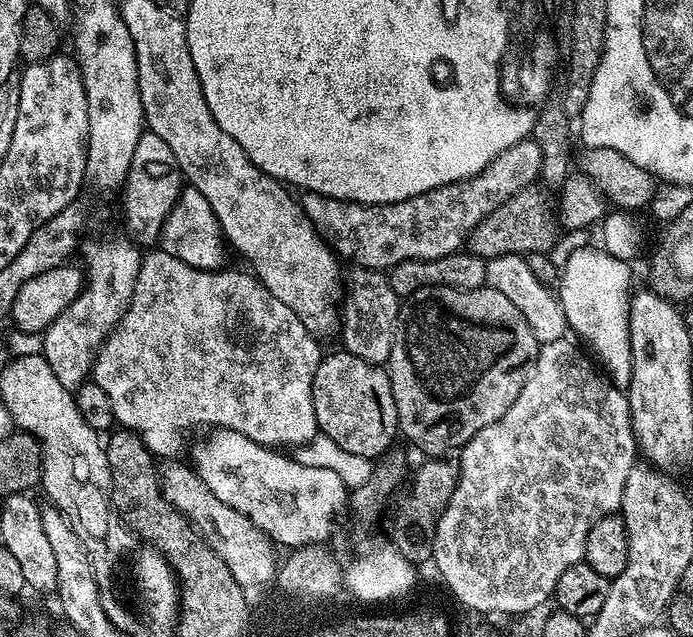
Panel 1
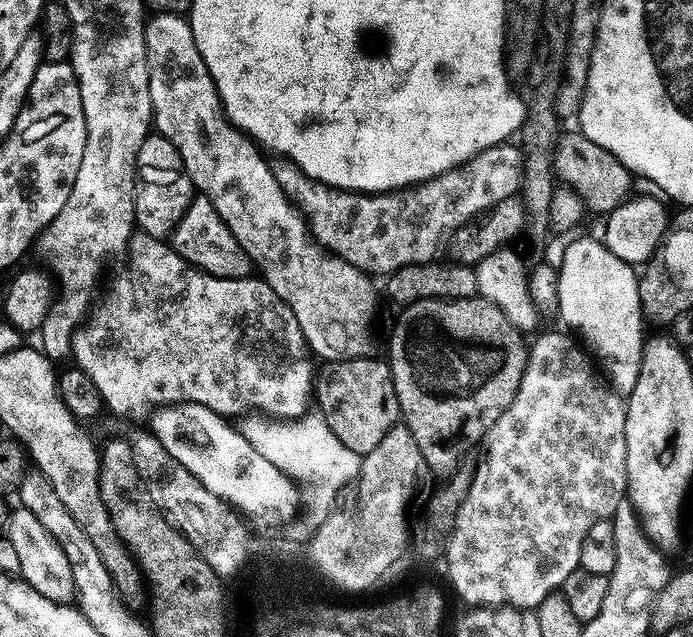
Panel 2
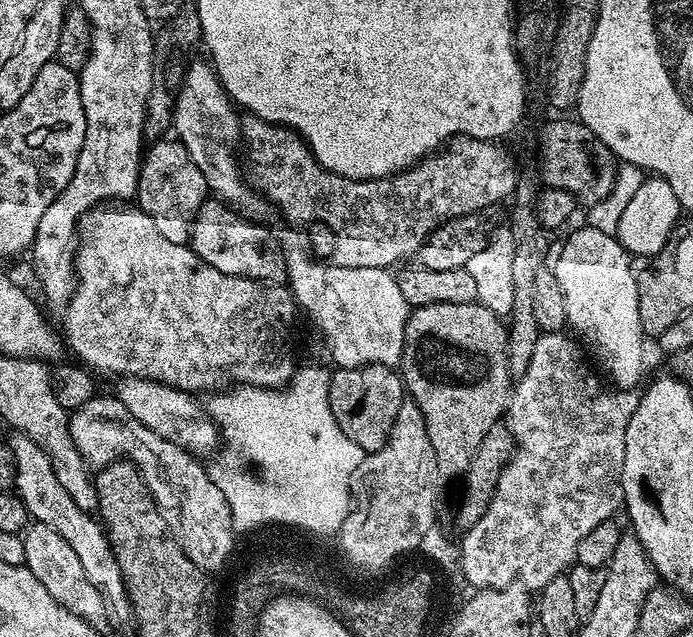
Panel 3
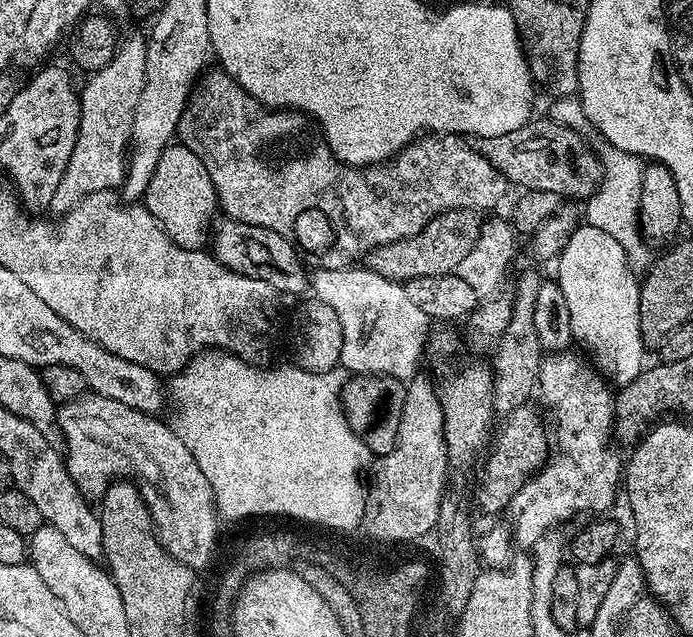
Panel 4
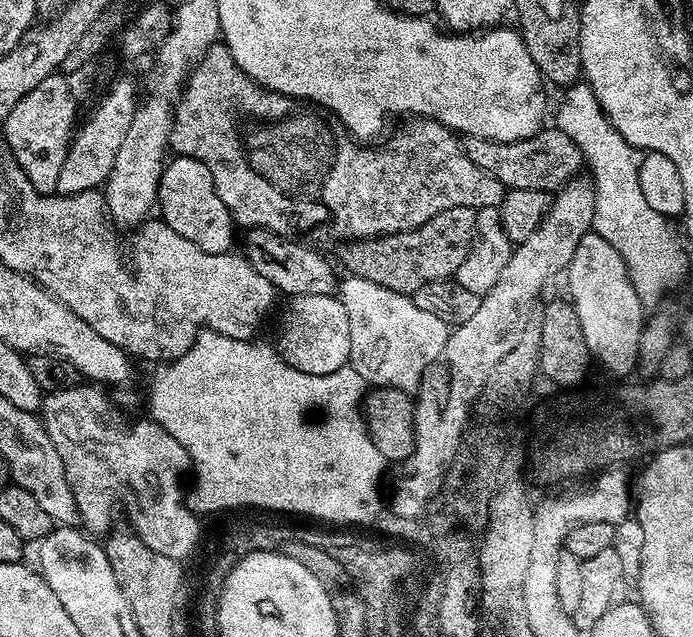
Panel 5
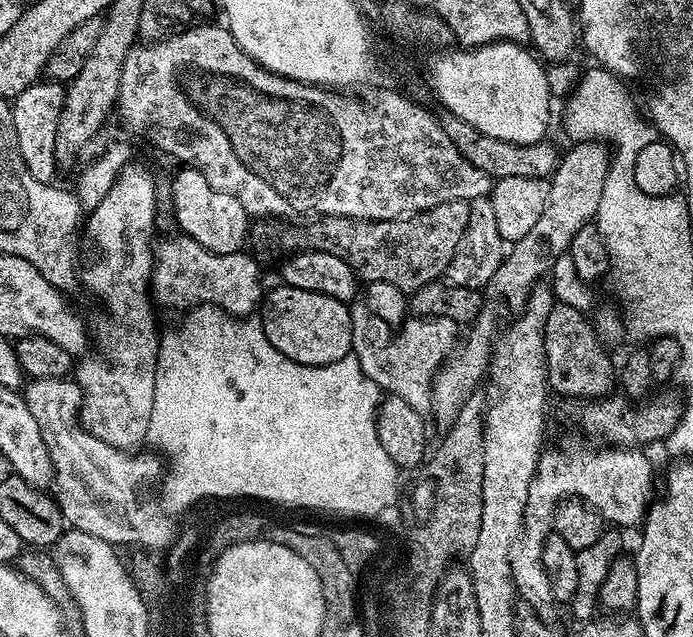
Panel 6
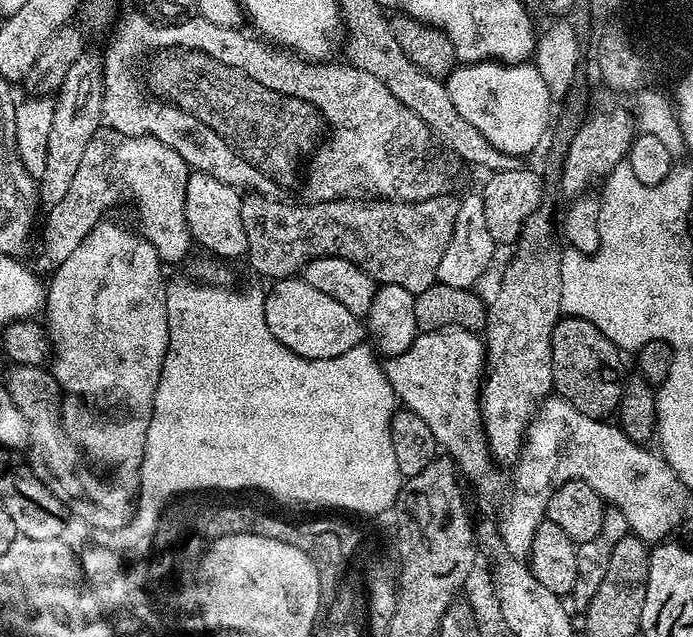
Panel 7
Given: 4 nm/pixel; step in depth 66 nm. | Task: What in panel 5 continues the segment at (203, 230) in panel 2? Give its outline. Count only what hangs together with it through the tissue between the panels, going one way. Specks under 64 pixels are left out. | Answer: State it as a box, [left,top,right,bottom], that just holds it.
[246,228,338,297]

